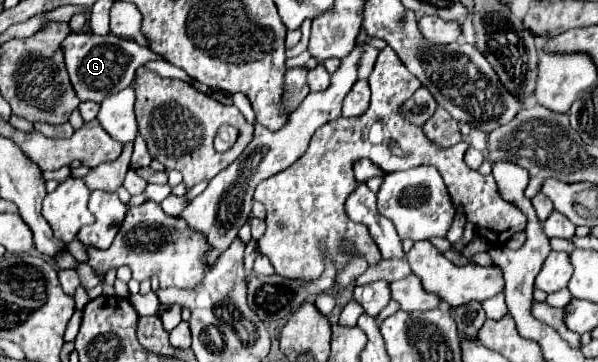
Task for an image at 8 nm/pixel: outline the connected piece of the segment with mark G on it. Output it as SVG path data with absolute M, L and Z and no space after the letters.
M72 32L64 40L62 48L64 48L66 68L68 68L72 86L76 88L76 94L80 96L82 102L86 102L86 100L102 102L106 96L124 90L132 82L138 66L146 64L148 60L160 60L162 58L160 54L152 52L150 48L138 46L138 44L128 42L124 38L118 38L114 34L98 36L92 32L80 32L80 34Z

